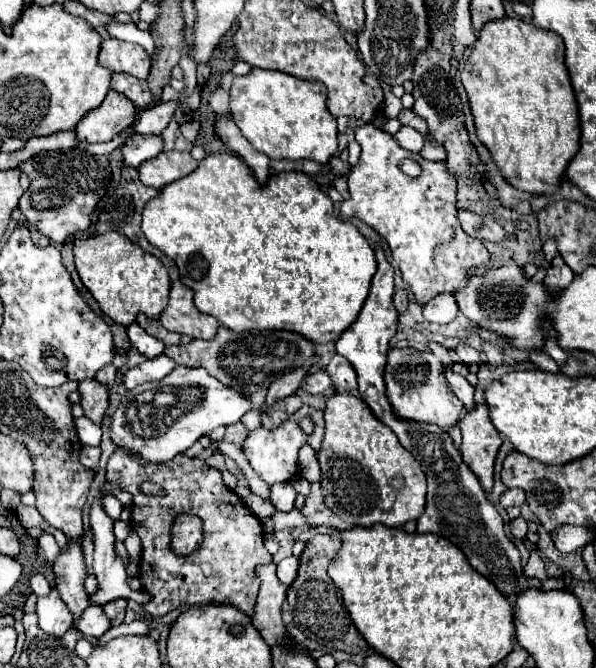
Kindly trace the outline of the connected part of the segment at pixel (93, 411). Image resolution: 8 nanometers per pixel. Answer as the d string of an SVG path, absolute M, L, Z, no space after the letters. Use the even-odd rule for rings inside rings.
M85 380L85 382L79 382L79 392L81 392L81 406L85 412L83 416L87 416L97 426L101 426L105 410L109 406L107 388L95 380Z

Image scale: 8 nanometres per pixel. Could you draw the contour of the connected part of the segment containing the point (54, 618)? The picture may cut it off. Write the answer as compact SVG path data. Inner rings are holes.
M51 588L49 596L37 598L37 616L39 628L57 638L61 638L61 634L65 634L73 624L73 620L69 618L69 610L65 610L65 604L61 602L55 588Z

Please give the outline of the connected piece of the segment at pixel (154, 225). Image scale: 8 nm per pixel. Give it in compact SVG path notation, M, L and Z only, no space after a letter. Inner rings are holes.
M213 154L201 160L201 164L185 178L167 184L155 198L151 198L145 204L143 210L143 224L141 224L147 240L157 246L161 252L165 252L177 266L179 266L179 274L181 274L181 282L185 286L189 286L195 292L195 306L205 312L215 316L223 326L235 330L235 332L247 332L247 330L293 330L299 334L305 334L305 338L313 338L313 342L331 342L337 340L341 336L343 330L347 330L365 298L369 292L369 284L371 278L377 270L375 264L375 254L367 242L367 238L351 224L351 228L345 228L345 222L335 220L333 216L333 202L327 194L323 194L309 176L305 176L303 172L280 172L276 176L271 177L271 186L269 184L261 184L259 180L255 180L253 170L237 156L237 154Z

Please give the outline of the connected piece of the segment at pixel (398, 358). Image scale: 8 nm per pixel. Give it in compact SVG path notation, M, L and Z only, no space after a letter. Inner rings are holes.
M413 348L389 350L387 368L385 368L385 384L387 384L387 394L389 394L389 402L393 410L397 412L397 416L405 420L431 422L443 430L449 430L461 418L463 402L453 394L445 378L445 366L433 360L425 352L417 352Z

